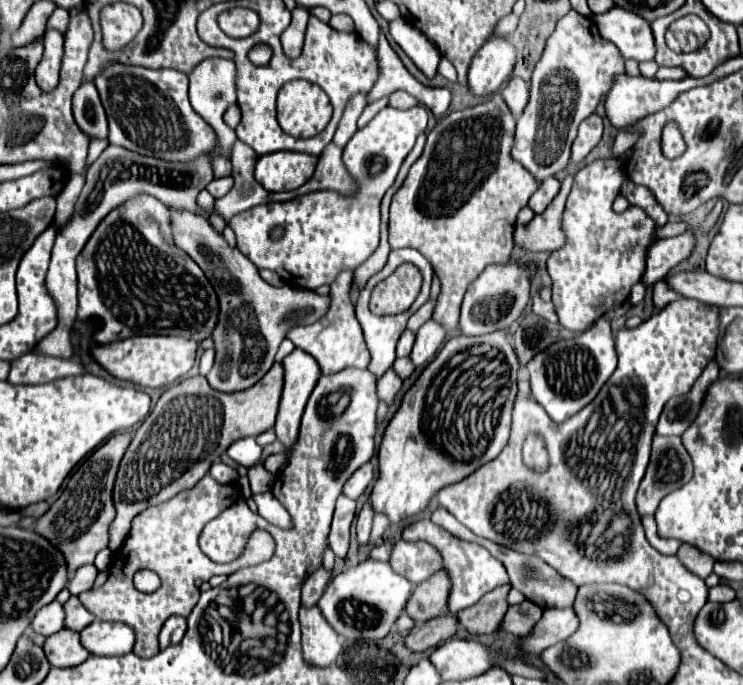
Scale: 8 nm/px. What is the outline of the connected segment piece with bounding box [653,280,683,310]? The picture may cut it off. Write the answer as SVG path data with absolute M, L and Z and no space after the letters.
M659 280L653 288L653 304L655 304L657 310L663 310L667 304L671 304L679 298L683 298L683 296L679 292L675 292L665 280Z

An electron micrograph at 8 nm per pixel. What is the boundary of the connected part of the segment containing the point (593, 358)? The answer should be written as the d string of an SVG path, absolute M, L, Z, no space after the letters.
M601 318L597 326L591 326L587 332L573 340L561 340L557 346L549 346L549 350L537 354L533 362L529 362L527 370L531 374L531 394L545 408L553 422L565 422L579 410L583 410L601 386L609 380L613 370L617 368L615 340L609 328L609 320Z

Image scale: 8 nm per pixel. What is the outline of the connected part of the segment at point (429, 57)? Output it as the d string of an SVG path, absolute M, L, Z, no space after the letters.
M397 18L389 24L389 32L393 40L401 46L401 50L415 62L415 66L427 76L433 78L437 74L437 64L441 60L441 54L433 42L425 38L415 26L405 22L403 18Z

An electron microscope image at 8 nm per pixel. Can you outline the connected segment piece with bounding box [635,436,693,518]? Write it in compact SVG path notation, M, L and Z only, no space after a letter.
M655 436L653 438L653 452L651 452L651 462L649 462L649 468L647 468L647 474L639 486L639 492L637 492L637 512L641 518L645 516L653 516L659 502L671 494L673 490L681 488L685 482L689 482L693 476L693 464L691 464L691 458L687 454L687 450L683 448L681 444L681 438L661 438L661 436Z

